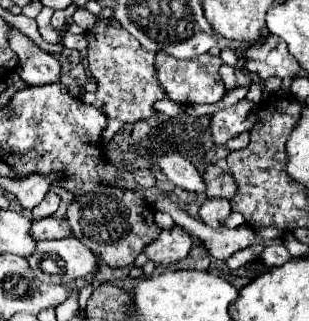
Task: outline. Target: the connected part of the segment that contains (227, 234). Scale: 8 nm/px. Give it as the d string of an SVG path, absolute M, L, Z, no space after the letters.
M167 197L159 199L157 201L157 211L165 211L173 217L173 221L177 225L181 225L185 231L189 231L193 237L197 237L205 247L207 251L219 259L219 261L225 261L229 259L235 251L239 249L245 249L249 245L261 245L263 241L257 237L257 233L243 225L243 227L237 227L237 229L225 229L225 227L219 227L219 229L213 229L209 225L205 225L203 221L199 219L193 219L189 213L181 211L175 203L171 203Z

